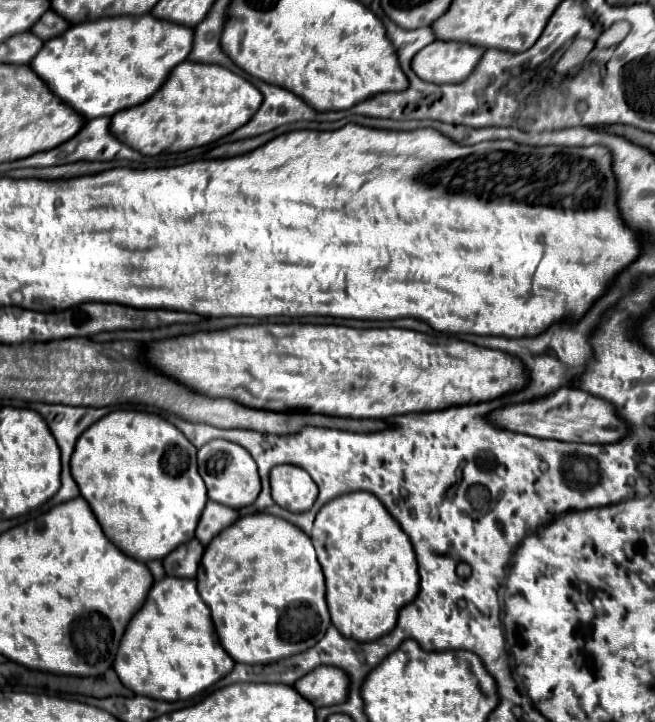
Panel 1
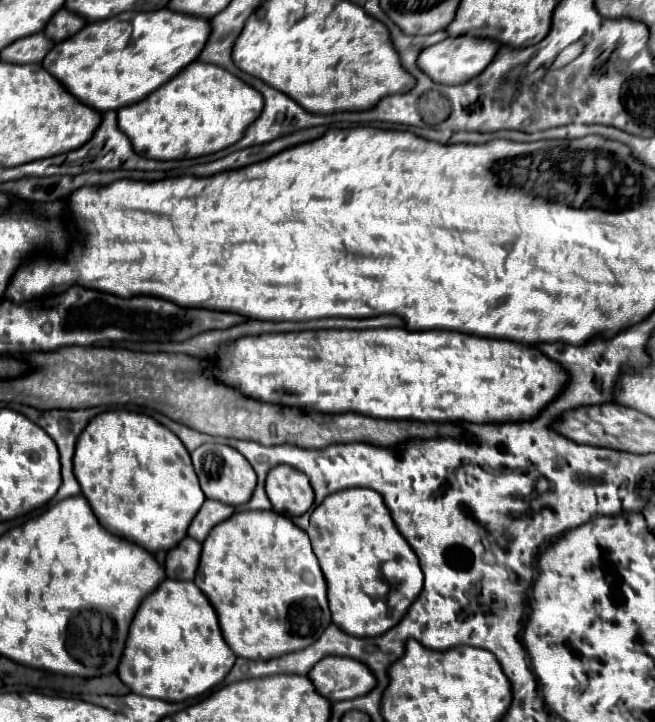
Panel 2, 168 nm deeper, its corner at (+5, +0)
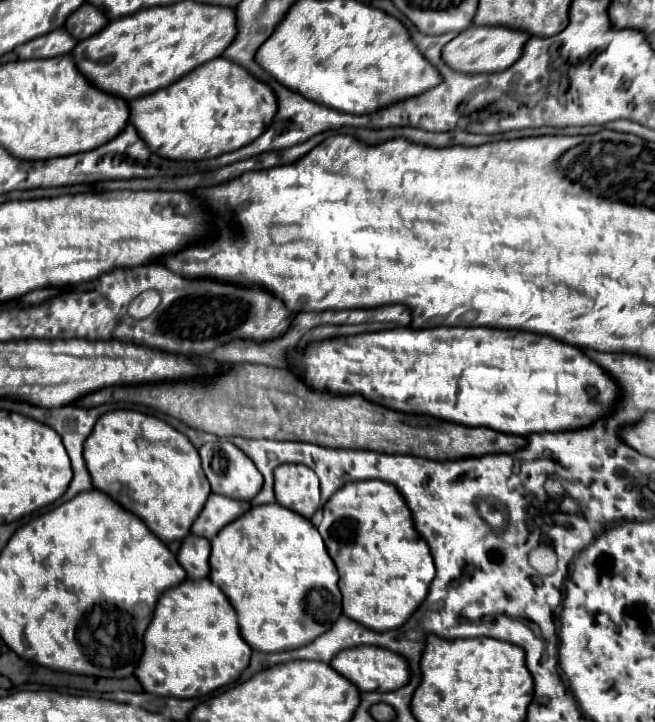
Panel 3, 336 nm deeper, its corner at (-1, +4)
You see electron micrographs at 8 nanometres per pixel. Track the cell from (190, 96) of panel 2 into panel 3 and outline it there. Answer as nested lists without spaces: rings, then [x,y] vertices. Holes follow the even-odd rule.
[[[216,58],[214,62],[206,62],[194,68],[190,74],[186,74],[172,86],[130,102],[130,124],[136,126],[138,134],[142,134],[142,140],[150,146],[150,150],[154,150],[154,154],[162,158],[206,160],[222,156],[226,152],[234,152],[254,142],[254,138],[258,138],[258,134],[262,134],[270,126],[276,110],[276,94],[268,84],[254,78],[246,68],[226,58]]]

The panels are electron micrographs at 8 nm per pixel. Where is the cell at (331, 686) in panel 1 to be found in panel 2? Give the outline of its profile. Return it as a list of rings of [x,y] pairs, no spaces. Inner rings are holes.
[[[324,658],[308,672],[308,678],[316,692],[330,702],[362,696],[376,682],[368,674],[368,668],[352,662],[352,658]]]

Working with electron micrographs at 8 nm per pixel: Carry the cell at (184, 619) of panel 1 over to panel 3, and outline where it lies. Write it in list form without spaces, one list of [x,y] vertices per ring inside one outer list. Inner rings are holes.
[[[188,578],[158,600],[136,676],[150,694],[196,698],[238,680],[250,654],[252,648],[238,634],[238,616],[226,594],[210,578]]]

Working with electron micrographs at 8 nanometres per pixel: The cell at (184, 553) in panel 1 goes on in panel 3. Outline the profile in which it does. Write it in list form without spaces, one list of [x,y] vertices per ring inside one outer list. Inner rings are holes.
[[[188,534],[180,546],[178,562],[186,570],[188,578],[200,580],[200,578],[206,578],[210,572],[208,556],[210,556],[210,542],[206,538]]]

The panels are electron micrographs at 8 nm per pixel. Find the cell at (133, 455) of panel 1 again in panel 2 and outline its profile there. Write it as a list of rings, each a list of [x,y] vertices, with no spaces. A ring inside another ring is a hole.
[[[108,410],[88,422],[76,442],[74,476],[98,522],[148,552],[176,546],[206,500],[182,440],[154,418],[128,410]]]

